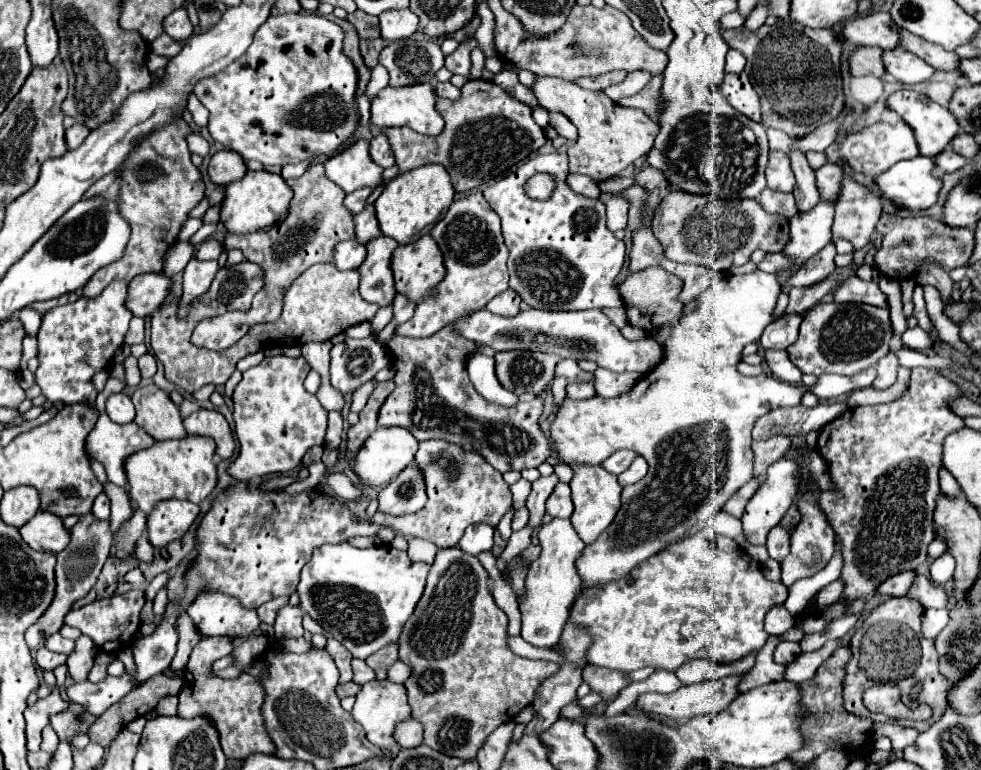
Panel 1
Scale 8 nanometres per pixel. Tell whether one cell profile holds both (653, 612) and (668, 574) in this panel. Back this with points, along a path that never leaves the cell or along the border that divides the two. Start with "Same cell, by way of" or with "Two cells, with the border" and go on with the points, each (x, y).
Same cell, by way of (661, 594)

